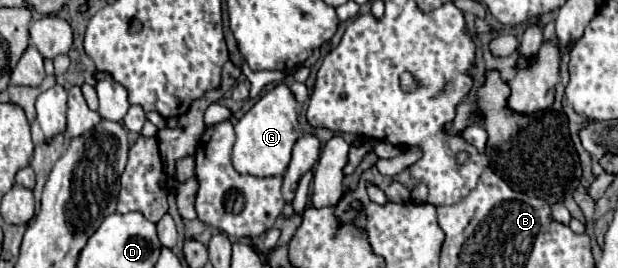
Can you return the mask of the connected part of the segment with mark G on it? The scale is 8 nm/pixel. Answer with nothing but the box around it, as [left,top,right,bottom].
[233,83,301,177]

